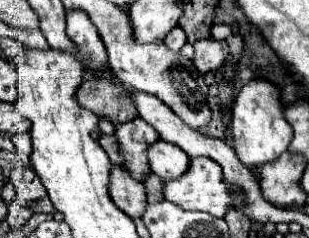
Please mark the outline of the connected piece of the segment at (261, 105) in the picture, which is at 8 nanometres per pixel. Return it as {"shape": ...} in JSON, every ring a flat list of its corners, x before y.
{"shape":[[263,79,257,83,247,83,247,87,239,91,231,109,229,129,231,129,229,143,235,149,237,159,251,171,259,171,263,165,273,163,283,151,287,151,293,139,293,129,281,113,279,89]]}

